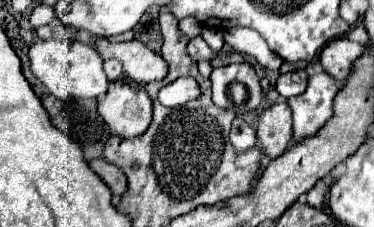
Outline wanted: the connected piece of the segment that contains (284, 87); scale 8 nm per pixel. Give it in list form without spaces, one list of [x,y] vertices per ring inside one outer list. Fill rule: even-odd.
[[[303,69],[301,71],[295,71],[295,73],[279,75],[279,79],[275,83],[275,89],[285,99],[295,97],[295,95],[301,95],[305,91],[305,87],[307,87],[307,73]]]

